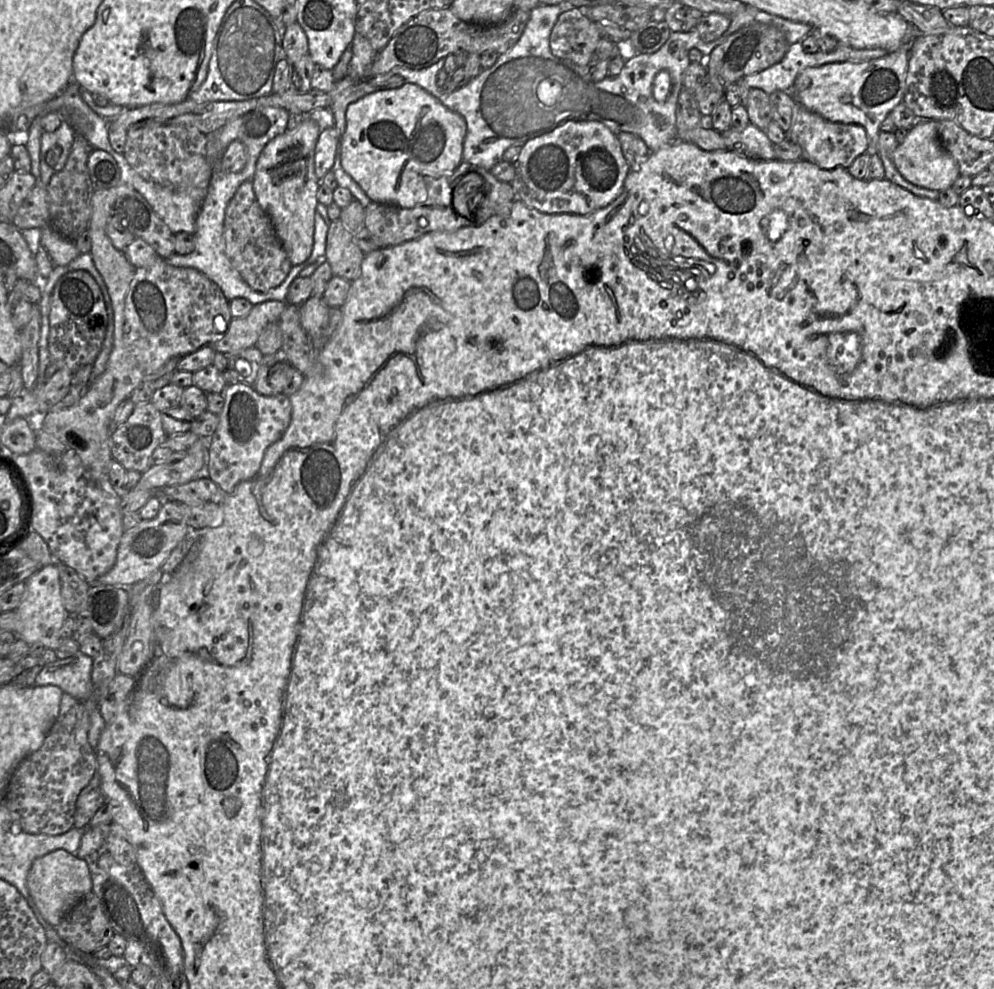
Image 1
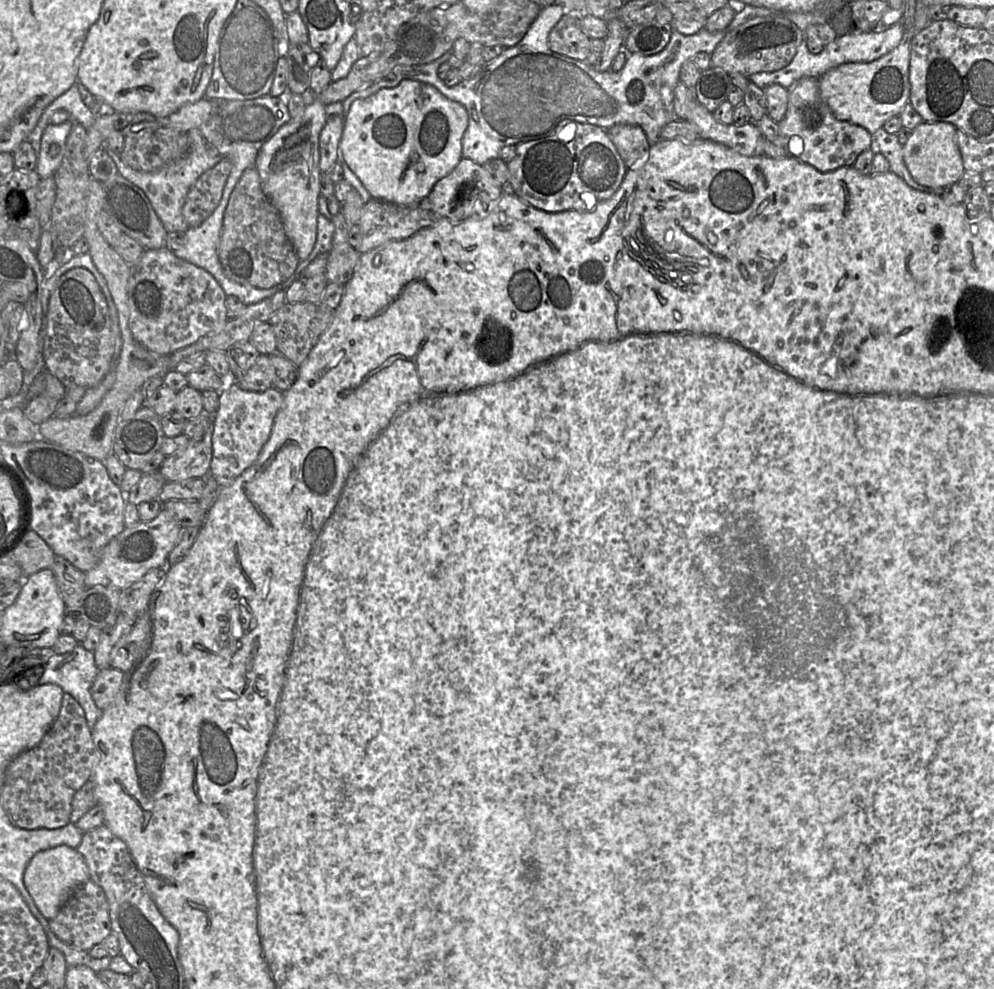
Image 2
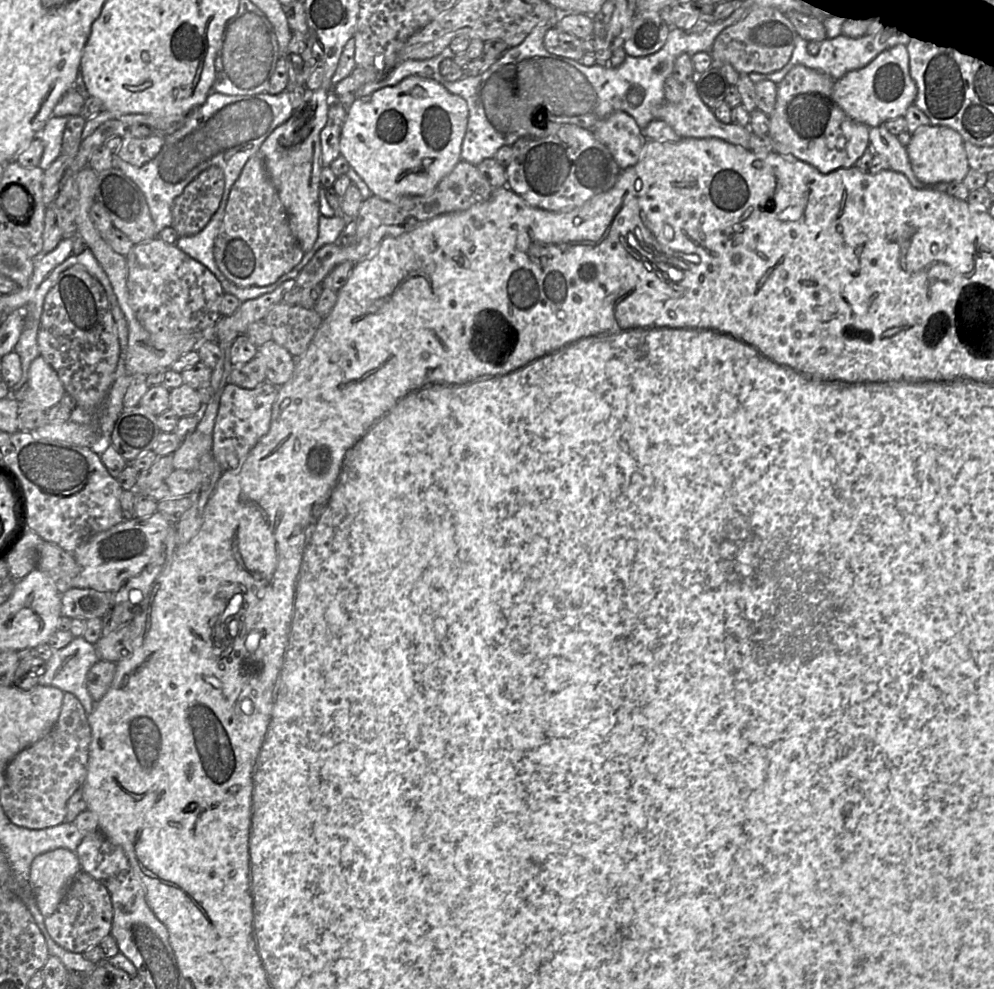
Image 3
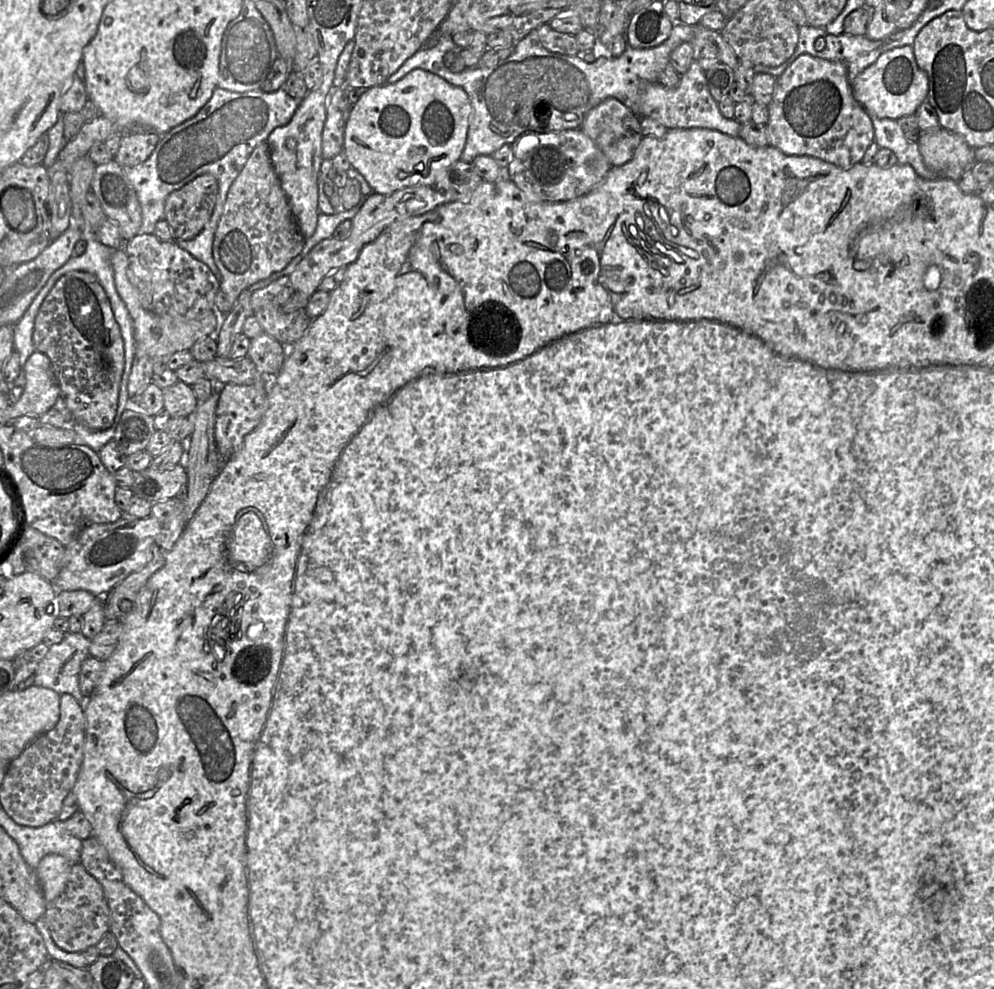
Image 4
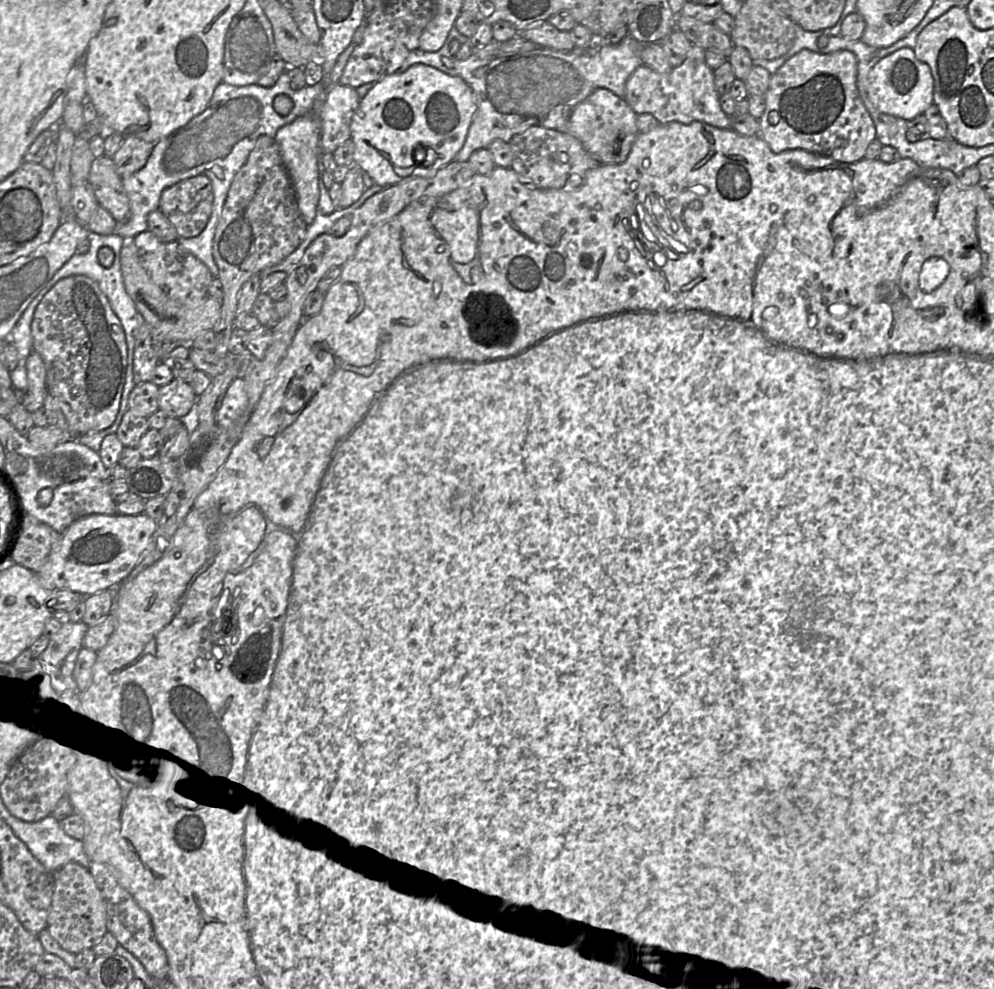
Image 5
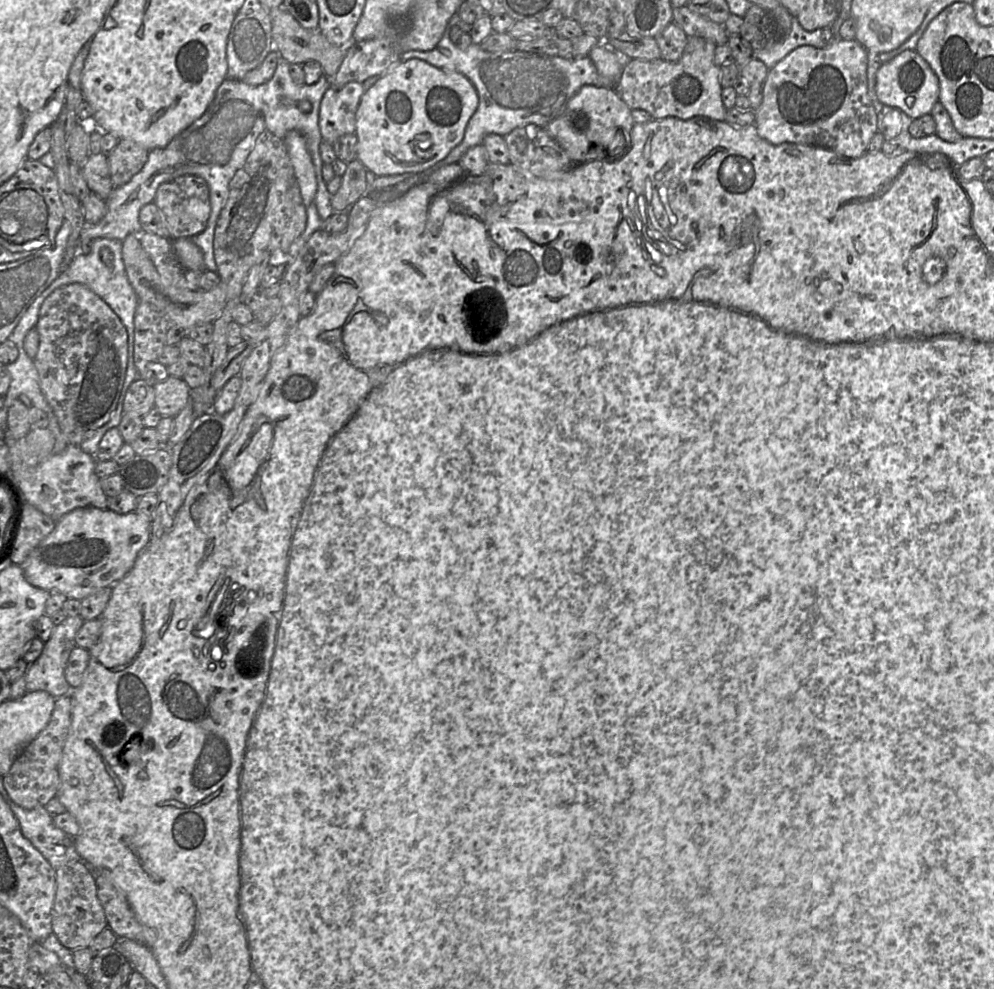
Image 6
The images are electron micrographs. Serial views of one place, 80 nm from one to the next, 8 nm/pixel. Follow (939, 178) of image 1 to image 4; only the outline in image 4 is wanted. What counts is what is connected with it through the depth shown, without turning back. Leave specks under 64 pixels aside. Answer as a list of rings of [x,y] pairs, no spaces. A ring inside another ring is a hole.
[[[944,128],[921,131],[917,141],[924,165],[931,171],[940,174],[940,178],[957,182],[965,170],[971,171],[975,161],[973,150],[958,134]]]

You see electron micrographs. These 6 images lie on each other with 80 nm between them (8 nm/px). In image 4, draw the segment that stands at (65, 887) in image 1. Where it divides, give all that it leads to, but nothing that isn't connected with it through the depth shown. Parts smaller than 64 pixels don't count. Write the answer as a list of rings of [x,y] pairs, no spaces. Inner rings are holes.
[[[48,854],[39,862],[35,872],[46,905],[53,902],[64,891],[73,864],[58,854]]]

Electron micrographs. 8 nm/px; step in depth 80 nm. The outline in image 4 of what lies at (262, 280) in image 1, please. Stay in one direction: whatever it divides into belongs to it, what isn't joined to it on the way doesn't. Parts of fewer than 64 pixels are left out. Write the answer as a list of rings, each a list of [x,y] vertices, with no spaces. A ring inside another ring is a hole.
[[[267,141],[262,142],[256,146],[244,168],[232,183],[214,236],[213,259],[221,274],[220,289],[226,294],[230,308],[243,290],[283,270],[294,257],[300,254],[305,241],[275,172]]]

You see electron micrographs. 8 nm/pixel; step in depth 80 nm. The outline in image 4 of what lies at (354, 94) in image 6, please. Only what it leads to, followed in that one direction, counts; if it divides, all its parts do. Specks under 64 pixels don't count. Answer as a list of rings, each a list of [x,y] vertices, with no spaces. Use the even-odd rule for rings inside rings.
[[[332,86],[322,132],[323,159],[332,160],[343,151],[345,129],[353,106],[347,95],[347,87]]]

